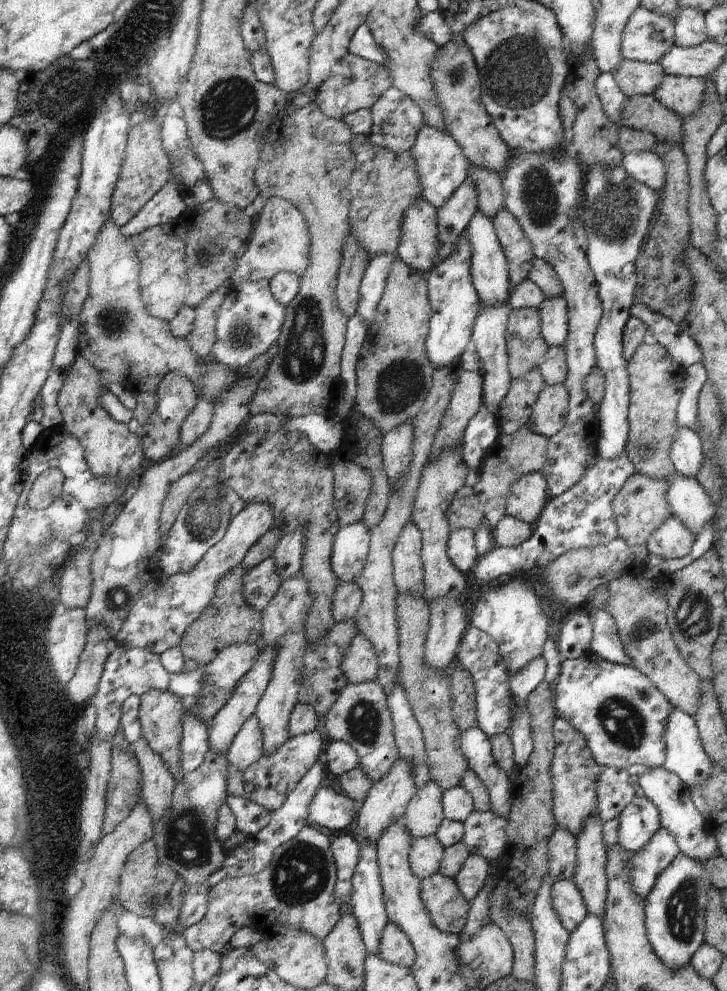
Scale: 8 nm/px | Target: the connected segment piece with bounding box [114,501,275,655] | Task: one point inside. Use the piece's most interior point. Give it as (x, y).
(168, 604)

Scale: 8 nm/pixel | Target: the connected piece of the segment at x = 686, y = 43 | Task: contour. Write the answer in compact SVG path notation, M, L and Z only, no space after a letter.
M681 9L675 21L675 44L679 47L695 47L707 40L705 14L698 9Z

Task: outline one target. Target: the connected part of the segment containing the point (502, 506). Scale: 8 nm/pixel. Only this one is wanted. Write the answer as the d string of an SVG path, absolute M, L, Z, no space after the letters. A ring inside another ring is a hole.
M526 425L520 427L514 434L498 435L481 466L479 480L472 488L482 506L485 522L490 528L495 527L507 514L507 498L511 486L525 474L542 472L547 461L546 447L548 445L548 437L532 432Z

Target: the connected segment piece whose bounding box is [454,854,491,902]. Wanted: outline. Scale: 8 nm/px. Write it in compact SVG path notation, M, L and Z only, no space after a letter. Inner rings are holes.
M472 855L466 859L460 872L455 876L460 892L469 902L478 894L485 878L488 876L490 862L480 855Z

